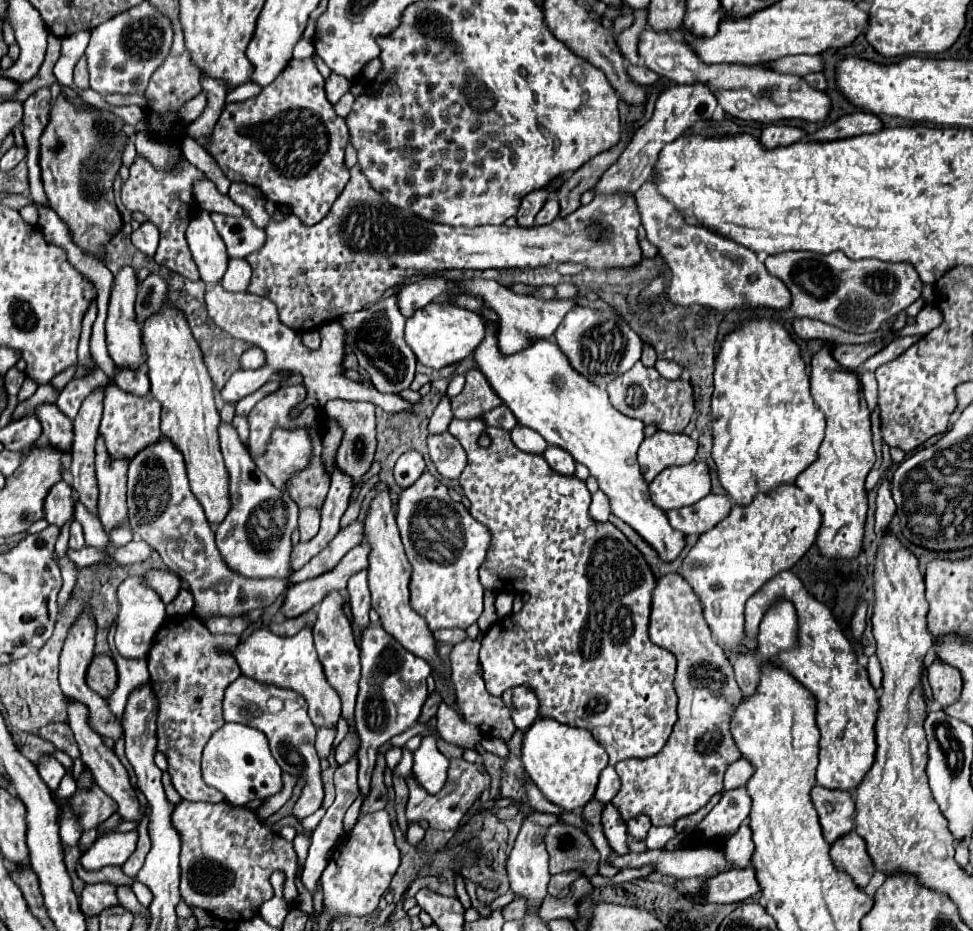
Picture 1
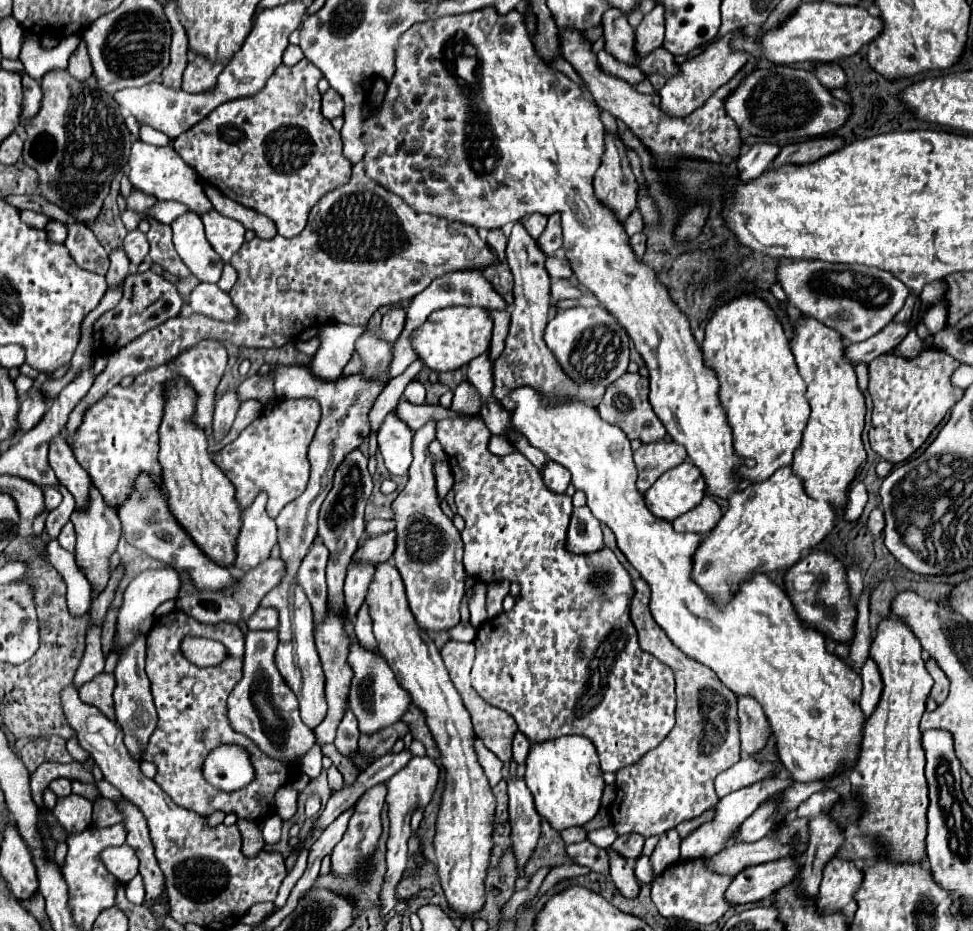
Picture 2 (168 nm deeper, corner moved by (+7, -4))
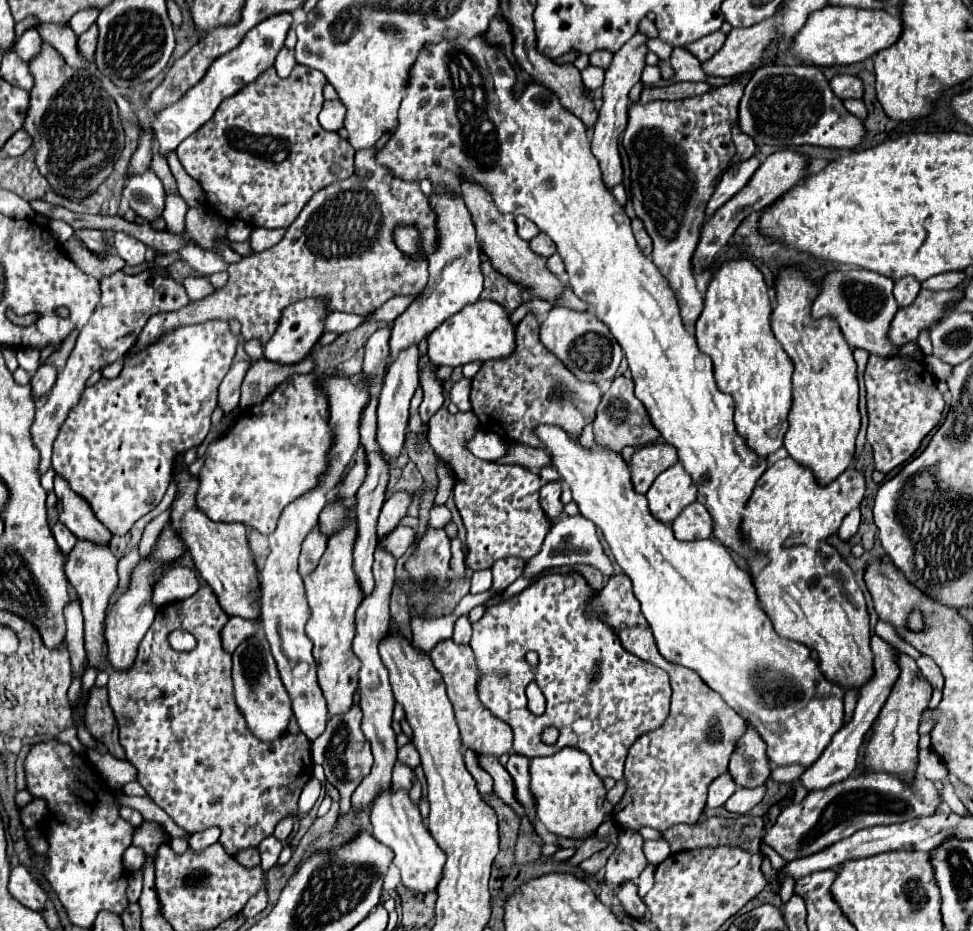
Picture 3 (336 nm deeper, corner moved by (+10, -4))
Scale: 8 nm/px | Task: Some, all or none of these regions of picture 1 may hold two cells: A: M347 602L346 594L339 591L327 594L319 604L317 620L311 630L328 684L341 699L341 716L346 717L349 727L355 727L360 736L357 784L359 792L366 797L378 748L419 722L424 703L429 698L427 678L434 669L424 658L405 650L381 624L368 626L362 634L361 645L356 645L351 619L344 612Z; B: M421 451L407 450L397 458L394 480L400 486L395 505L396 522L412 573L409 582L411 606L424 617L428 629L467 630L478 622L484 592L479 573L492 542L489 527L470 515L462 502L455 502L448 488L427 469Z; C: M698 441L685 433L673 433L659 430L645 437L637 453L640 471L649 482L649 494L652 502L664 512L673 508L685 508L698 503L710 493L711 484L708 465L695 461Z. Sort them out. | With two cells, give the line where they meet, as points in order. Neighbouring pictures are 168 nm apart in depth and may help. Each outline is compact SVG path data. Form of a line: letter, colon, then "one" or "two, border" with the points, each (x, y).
A: two, border (360, 646), (360, 677), (358, 679), (358, 690), (352, 714), (355, 726)
B: two, border (427, 470), (413, 483), (400, 494)
C: two, border (694, 461), (665, 467), (649, 483)

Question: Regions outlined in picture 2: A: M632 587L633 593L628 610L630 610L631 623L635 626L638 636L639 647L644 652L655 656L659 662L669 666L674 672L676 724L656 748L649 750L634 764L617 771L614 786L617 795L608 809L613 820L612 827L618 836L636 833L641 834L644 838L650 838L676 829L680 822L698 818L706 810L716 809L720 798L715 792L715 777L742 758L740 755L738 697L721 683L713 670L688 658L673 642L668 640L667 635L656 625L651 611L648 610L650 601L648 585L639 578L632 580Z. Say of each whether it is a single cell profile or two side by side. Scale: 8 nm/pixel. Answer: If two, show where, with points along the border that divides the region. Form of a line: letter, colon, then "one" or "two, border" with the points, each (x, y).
A: one

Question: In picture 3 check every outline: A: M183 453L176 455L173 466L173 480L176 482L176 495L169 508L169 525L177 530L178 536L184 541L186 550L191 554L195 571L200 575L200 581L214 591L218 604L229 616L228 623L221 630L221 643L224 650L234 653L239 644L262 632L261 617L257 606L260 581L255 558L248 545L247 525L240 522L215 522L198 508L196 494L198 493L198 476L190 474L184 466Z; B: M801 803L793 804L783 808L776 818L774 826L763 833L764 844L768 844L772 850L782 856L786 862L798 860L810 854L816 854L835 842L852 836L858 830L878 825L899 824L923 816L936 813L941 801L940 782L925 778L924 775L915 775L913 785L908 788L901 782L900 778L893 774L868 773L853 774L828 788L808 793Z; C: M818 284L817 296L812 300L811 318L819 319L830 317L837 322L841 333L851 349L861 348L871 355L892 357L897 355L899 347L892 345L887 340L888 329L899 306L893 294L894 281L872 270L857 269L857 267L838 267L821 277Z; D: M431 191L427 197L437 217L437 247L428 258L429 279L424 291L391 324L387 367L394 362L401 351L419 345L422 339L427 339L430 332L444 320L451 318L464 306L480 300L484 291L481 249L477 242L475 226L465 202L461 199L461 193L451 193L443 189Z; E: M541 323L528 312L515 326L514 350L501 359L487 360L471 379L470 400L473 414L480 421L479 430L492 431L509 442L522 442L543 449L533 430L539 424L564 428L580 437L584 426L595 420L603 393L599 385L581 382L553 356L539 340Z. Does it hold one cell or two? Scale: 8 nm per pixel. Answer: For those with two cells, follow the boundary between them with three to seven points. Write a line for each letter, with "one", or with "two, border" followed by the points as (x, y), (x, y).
A: two, border (229, 617), (231, 615), (247, 618), (259, 617)
B: one
C: one
D: one
E: one

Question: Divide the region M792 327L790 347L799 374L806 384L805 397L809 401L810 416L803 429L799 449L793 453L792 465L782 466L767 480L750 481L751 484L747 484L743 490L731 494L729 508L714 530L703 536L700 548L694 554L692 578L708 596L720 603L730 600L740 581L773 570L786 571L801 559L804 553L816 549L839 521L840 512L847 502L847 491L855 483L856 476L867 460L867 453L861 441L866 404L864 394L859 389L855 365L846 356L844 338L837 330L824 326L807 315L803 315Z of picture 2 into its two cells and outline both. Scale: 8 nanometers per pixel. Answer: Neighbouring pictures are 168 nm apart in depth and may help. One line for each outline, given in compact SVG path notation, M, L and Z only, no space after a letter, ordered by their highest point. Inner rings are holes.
M807 315L792 327L790 347L805 381L805 397L810 406L799 449L793 453L792 470L801 478L807 495L817 501L828 501L836 511L842 512L847 491L867 460L861 441L866 415L864 394L859 389L855 365L847 359L844 338L837 330Z
M792 465L782 466L767 480L750 483L729 496L729 508L714 530L703 536L692 560L695 583L720 603L730 600L742 580L751 579L755 574L789 569L804 553L816 549L840 519L840 512L831 503L814 500L806 494L801 478L793 473Z

